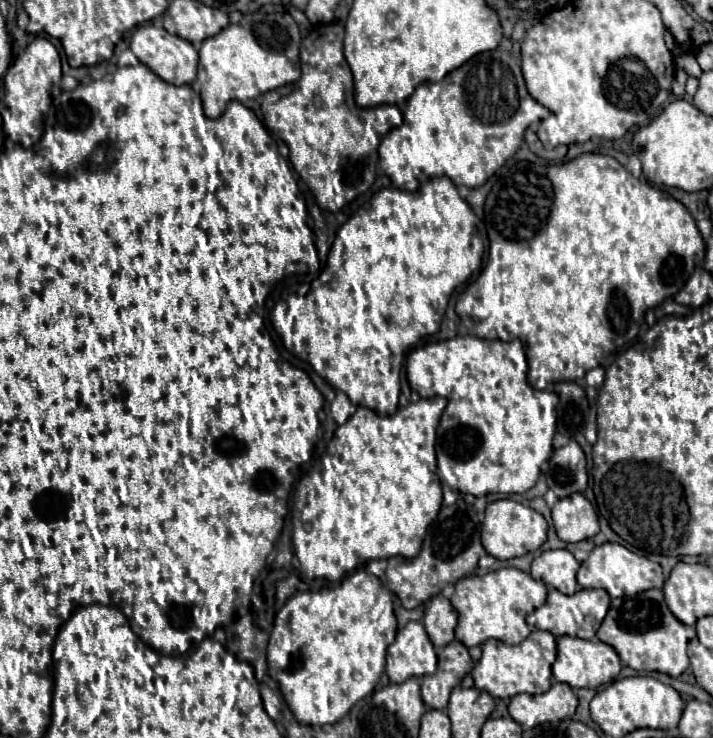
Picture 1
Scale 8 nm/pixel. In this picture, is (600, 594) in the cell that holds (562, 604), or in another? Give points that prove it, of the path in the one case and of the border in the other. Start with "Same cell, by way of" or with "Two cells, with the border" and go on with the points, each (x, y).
Same cell, by way of (582, 600)

